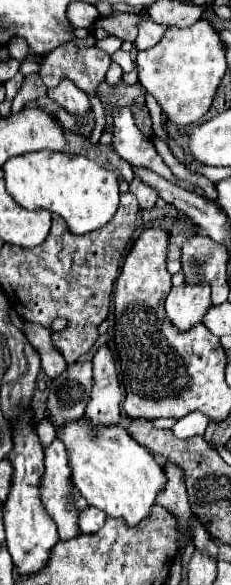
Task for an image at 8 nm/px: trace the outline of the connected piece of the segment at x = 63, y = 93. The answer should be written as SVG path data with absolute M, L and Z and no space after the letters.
M62 80L56 88L48 88L48 96L58 102L64 110L70 114L82 118L90 112L90 100L88 94L80 88L76 88L70 80Z

